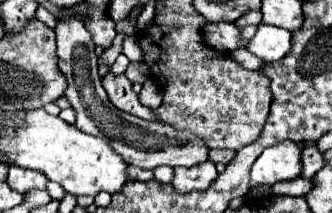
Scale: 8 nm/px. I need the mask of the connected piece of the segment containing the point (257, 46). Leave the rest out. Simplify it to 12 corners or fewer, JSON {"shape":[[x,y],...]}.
{"shape":[[260,24],[246,48],[264,62],[290,50],[292,34]]}

